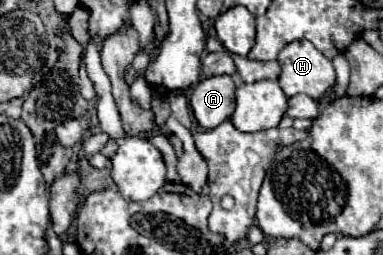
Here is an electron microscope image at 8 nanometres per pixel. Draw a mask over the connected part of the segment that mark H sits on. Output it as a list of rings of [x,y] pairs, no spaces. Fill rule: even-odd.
[[[306,39],[288,43],[280,51],[278,63],[282,67],[278,83],[286,97],[306,93],[314,101],[320,101],[326,95],[326,91],[332,89],[336,83],[332,61],[326,59]]]

